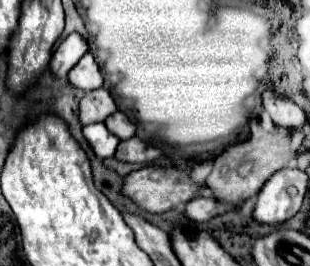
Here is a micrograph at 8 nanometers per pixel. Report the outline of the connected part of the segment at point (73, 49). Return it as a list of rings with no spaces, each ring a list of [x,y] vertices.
[[[71,33],[63,39],[59,49],[55,51],[51,59],[51,71],[53,75],[67,75],[67,71],[89,51],[87,39],[79,33]]]

